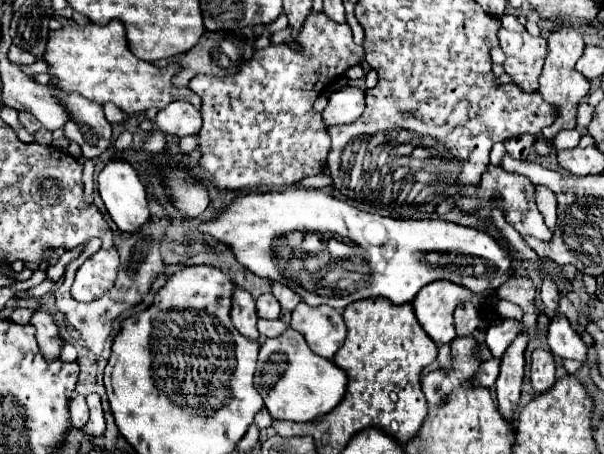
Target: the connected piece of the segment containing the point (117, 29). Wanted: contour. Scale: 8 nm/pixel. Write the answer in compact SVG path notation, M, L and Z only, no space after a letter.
M118 19L108 25L62 25L60 29L50 31L42 59L48 63L48 75L60 91L78 93L98 103L112 101L126 115L144 113L150 107L164 109L176 99L186 99L197 109L201 107L198 95L186 87L174 87L168 73L162 73L162 69L130 53L124 25Z

